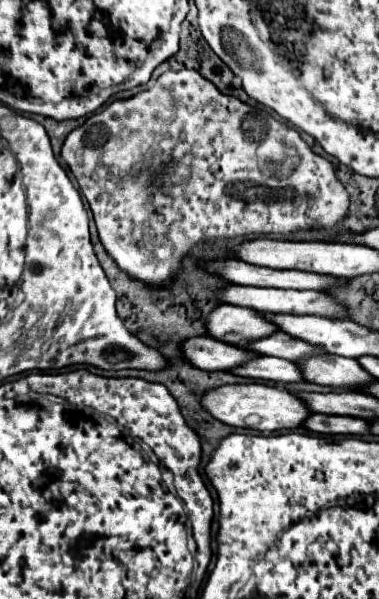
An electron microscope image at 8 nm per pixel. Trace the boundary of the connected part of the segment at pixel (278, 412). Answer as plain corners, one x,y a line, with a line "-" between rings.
245,383
245,385
223,385
219,389
207,391
203,395
203,407
219,421
235,427
251,427
257,431
285,431
285,429
297,429
301,427
309,417
311,409
307,409
307,403
301,403
299,395
263,385
263,383

